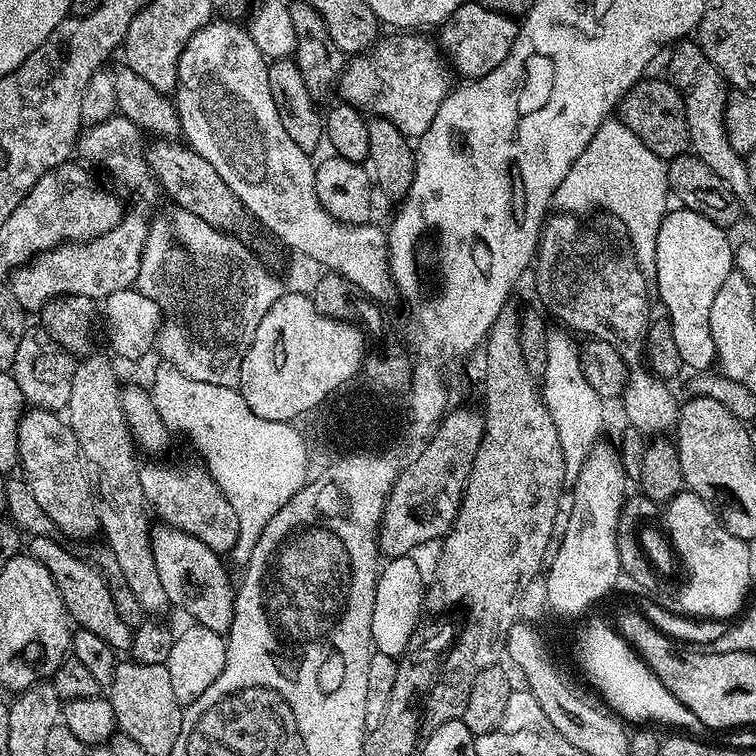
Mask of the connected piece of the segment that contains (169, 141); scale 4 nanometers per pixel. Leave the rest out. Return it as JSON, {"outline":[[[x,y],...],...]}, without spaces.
{"outline":[[[156,138],[147,145],[146,155],[148,164],[152,167],[155,181],[164,187],[166,195],[172,199],[175,207],[194,214],[194,218],[202,218],[210,226],[219,228],[225,234],[235,233],[235,228],[240,228],[246,221],[244,203],[236,197],[234,190],[222,182],[218,170],[202,158],[193,148],[185,146],[172,138]]]}

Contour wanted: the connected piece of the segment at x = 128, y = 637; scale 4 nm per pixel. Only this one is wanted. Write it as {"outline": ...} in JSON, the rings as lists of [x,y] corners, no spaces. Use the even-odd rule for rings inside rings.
{"outline":[[[33,536],[27,541],[27,551],[46,570],[50,570],[50,578],[54,578],[54,586],[58,586],[58,594],[68,611],[71,623],[76,628],[85,628],[98,634],[102,642],[107,642],[117,654],[124,654],[131,649],[134,629],[126,626],[122,614],[118,614],[118,606],[114,606],[114,598],[110,594],[104,573],[95,563],[87,564],[80,556],[75,556],[68,548],[59,544],[59,539],[50,536]]]}

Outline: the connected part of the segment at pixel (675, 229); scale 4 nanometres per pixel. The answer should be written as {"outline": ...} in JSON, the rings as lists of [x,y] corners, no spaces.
{"outline":[[[678,206],[669,209],[662,220],[655,240],[655,270],[654,286],[666,308],[666,316],[671,324],[676,348],[680,352],[683,365],[694,372],[709,371],[716,364],[716,347],[710,334],[710,308],[713,306],[714,296],[734,270],[735,251],[733,241],[730,242],[727,229],[710,222],[704,215],[689,208]]]}

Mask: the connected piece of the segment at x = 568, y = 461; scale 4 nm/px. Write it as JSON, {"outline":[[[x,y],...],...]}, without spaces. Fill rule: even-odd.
{"outline":[[[553,331],[548,337],[546,350],[546,368],[542,377],[542,395],[544,405],[550,410],[550,418],[554,418],[554,427],[558,430],[558,442],[562,442],[562,458],[564,459],[565,481],[574,482],[588,460],[588,455],[597,447],[600,427],[604,424],[605,401],[586,382],[586,374],[582,374],[578,344],[567,331]]]}

